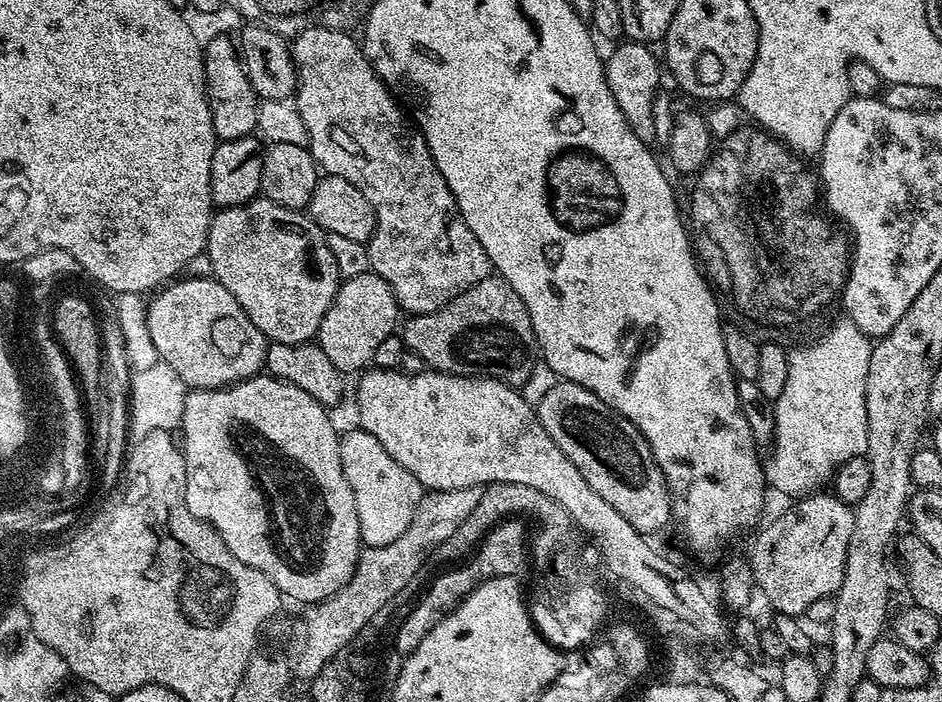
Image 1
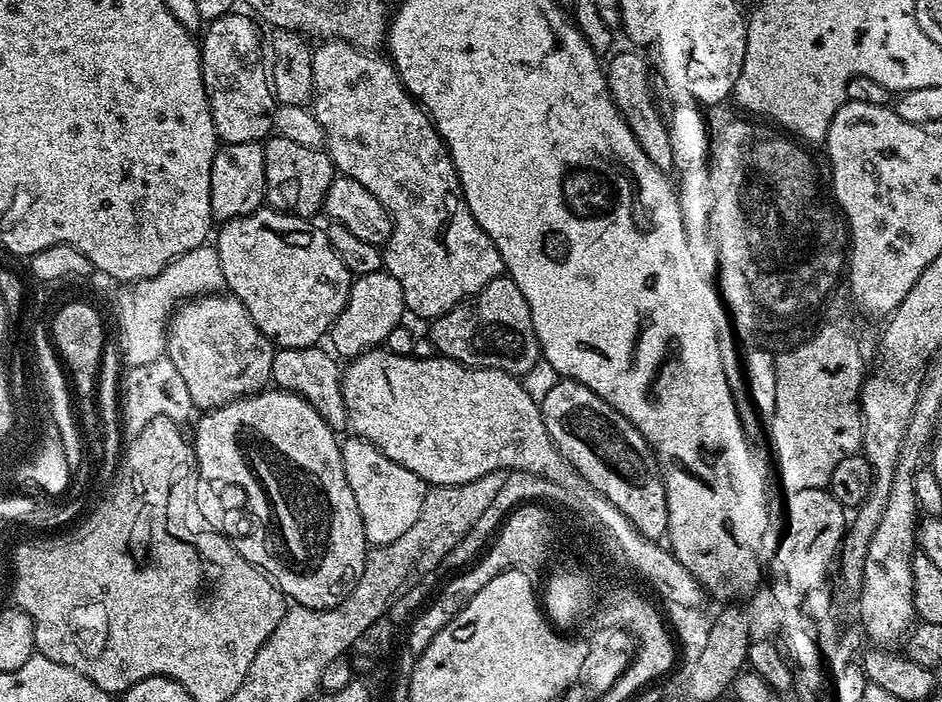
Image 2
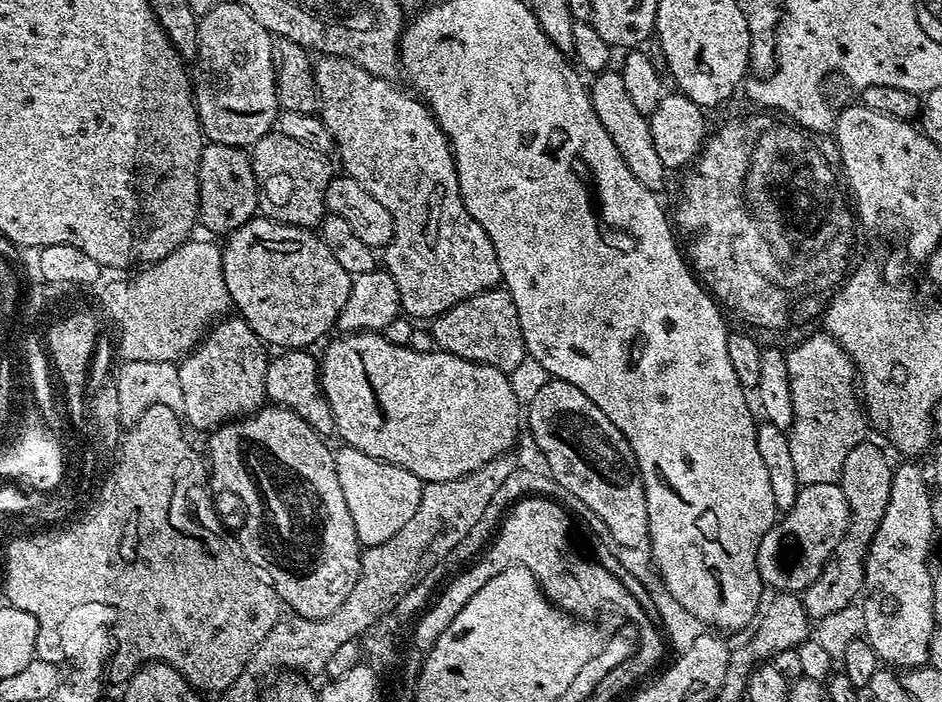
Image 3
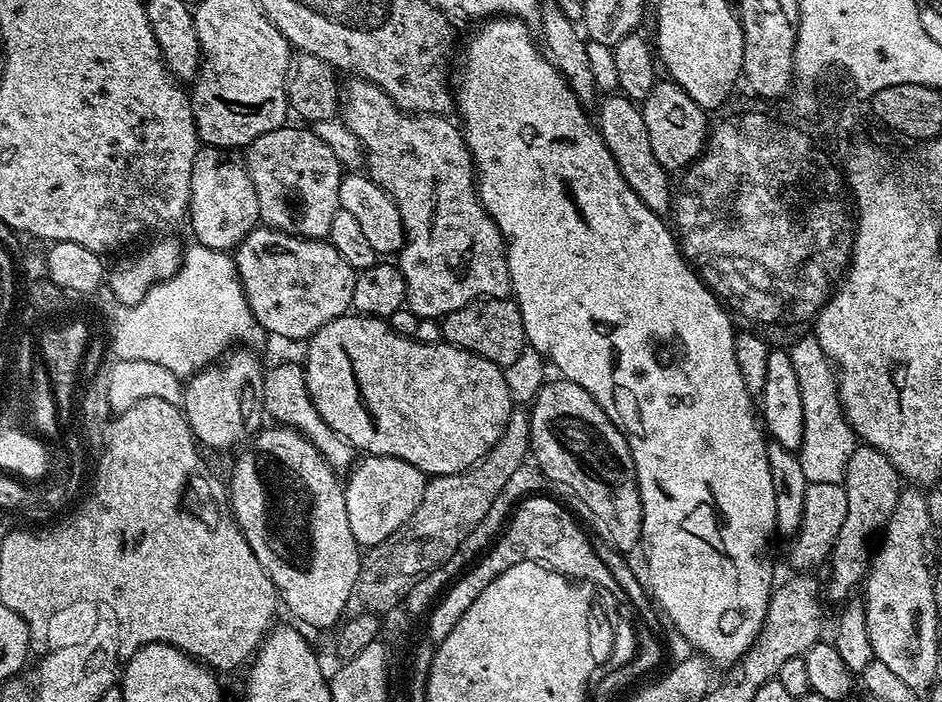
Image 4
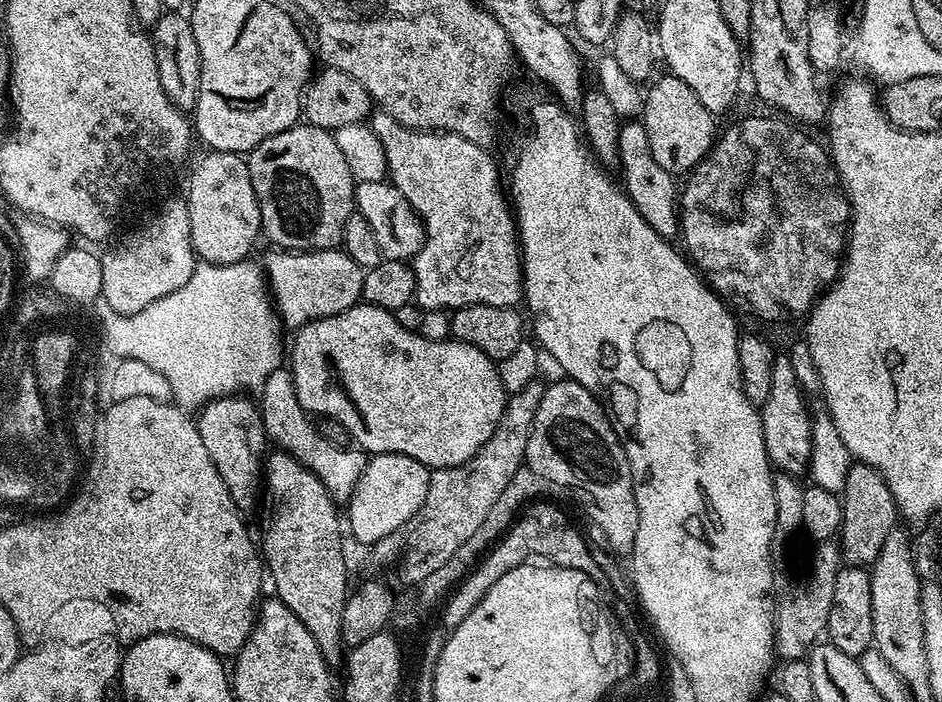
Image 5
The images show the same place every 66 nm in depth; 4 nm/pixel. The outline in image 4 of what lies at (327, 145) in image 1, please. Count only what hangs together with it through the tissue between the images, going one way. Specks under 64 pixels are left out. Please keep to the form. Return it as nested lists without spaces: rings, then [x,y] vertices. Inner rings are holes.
[[[359,78],[349,79],[349,84],[345,83],[342,88],[342,119],[346,127],[348,127],[356,137],[360,139],[360,146],[364,149],[364,154],[366,157],[366,172],[367,175],[371,176],[372,180],[378,185],[382,186],[382,190],[386,190],[386,194],[390,194],[390,198],[398,206],[398,214],[402,214],[402,222],[404,223],[404,247],[400,249],[398,253],[398,267],[402,275],[404,275],[404,281],[406,282],[406,307],[413,312],[414,315],[421,318],[443,318],[448,315],[448,313],[458,310],[462,306],[466,306],[470,302],[475,300],[503,300],[512,291],[512,279],[510,278],[510,270],[508,269],[508,250],[504,247],[504,239],[502,234],[498,230],[498,226],[490,218],[490,214],[485,210],[485,208],[480,205],[480,197],[476,194],[476,173],[474,171],[474,165],[472,162],[472,151],[468,149],[468,144],[464,140],[464,133],[459,127],[456,128],[454,125],[448,121],[449,117],[444,114],[413,114],[410,112],[402,111],[394,101],[388,97],[384,91],[378,86],[371,84],[369,80],[361,80]]]

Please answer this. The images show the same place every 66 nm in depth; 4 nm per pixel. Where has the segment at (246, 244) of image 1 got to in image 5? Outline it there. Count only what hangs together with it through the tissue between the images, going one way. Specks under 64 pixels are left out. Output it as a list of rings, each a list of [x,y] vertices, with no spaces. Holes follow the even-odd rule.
[[[339,247],[318,250],[317,252],[272,250],[272,253],[265,260],[262,260],[262,267],[271,299],[274,301],[274,307],[285,329],[295,330],[312,320],[317,320],[323,316],[333,316],[342,310],[352,308],[361,303],[364,294],[362,282],[364,281],[365,269],[360,268],[358,262],[354,262],[354,258],[347,256]]]

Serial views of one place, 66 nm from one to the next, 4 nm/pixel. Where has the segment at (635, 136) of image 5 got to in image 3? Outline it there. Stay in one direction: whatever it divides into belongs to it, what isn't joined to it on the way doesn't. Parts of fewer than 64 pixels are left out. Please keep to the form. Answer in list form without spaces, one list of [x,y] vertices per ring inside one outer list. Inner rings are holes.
[[[605,70],[595,77],[596,80],[590,84],[590,95],[592,105],[598,114],[598,122],[606,126],[606,134],[614,138],[614,146],[618,146],[618,154],[622,154],[622,162],[630,166],[630,174],[642,182],[652,192],[659,193],[664,184],[666,169],[662,158],[658,158],[658,150],[654,150],[654,138],[650,134],[648,125],[649,117],[643,116],[630,102],[630,94],[626,94],[626,86],[622,86],[622,78],[619,71]]]

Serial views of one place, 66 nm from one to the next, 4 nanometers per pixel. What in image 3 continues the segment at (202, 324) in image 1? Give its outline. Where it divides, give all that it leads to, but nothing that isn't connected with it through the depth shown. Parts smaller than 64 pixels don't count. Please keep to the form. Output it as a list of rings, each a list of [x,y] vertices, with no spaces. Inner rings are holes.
[[[232,314],[213,323],[200,343],[178,364],[185,407],[183,419],[196,428],[212,430],[259,412],[266,404],[269,359],[270,352],[264,341],[254,334],[254,330],[250,330],[248,323],[241,320],[239,315]]]

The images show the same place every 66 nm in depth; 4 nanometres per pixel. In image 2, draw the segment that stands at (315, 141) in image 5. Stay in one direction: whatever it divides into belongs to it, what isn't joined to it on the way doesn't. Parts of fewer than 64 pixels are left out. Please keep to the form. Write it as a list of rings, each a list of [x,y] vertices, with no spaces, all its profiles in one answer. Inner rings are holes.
[[[273,135],[271,139],[265,139],[262,144],[267,203],[277,212],[312,218],[315,212],[321,211],[324,194],[334,178],[332,161],[323,151],[298,146],[298,142],[290,142],[290,138]]]

